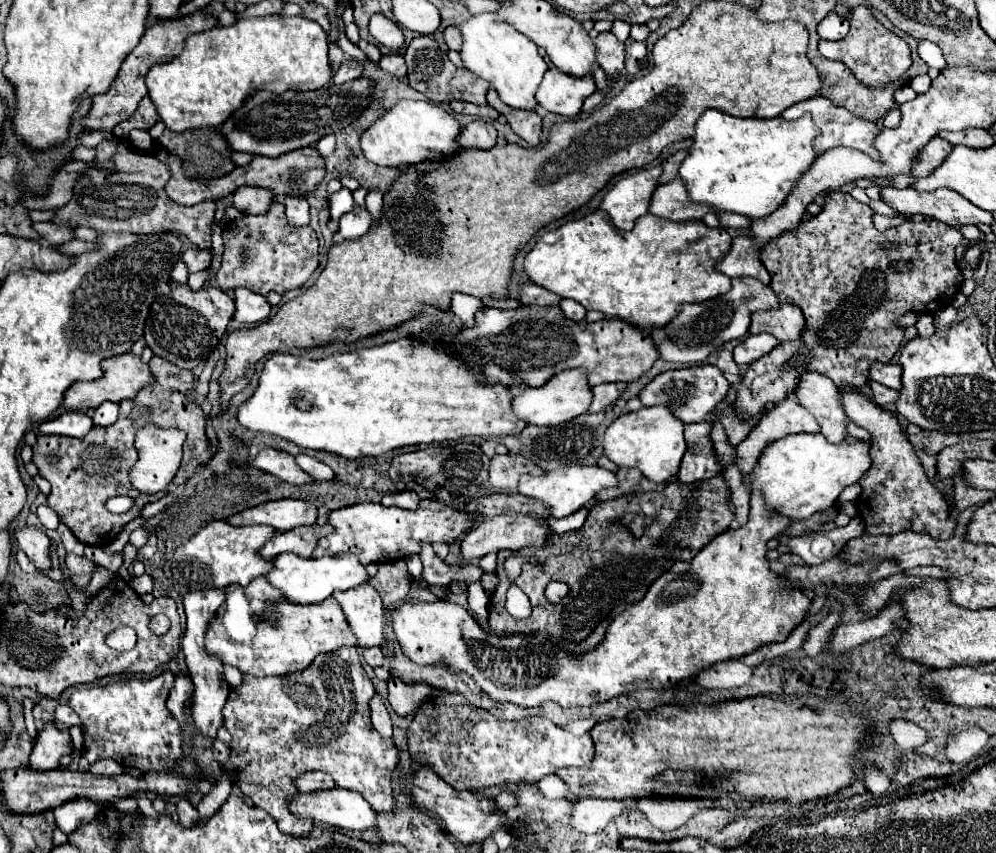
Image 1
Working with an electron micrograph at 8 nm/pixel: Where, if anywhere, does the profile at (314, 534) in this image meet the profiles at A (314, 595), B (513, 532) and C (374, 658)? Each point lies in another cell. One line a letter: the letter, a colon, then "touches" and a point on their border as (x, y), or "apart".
A: touches (293, 552)
B: apart
C: apart

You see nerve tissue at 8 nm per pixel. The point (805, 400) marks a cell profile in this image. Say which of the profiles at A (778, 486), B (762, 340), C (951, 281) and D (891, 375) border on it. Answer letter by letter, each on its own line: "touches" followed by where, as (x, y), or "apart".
A: touches (831, 442)
B: apart
C: touches (817, 372)
D: apart

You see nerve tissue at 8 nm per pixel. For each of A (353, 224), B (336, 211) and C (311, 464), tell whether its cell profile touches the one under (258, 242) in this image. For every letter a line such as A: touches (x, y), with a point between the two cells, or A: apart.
A: apart
B: apart
C: apart

